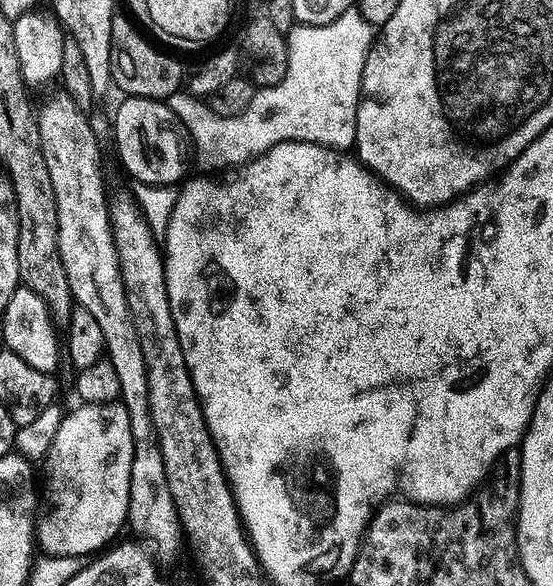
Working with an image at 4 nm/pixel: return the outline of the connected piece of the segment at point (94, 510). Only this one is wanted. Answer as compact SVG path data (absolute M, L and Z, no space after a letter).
M120 402L81 403L79 407L61 419L58 434L54 434L54 442L42 461L44 513L37 520L35 517L34 540L40 543L40 552L49 556L91 557L117 539L115 536L119 534L120 527L125 527L128 518L132 465L132 431L128 412Z

